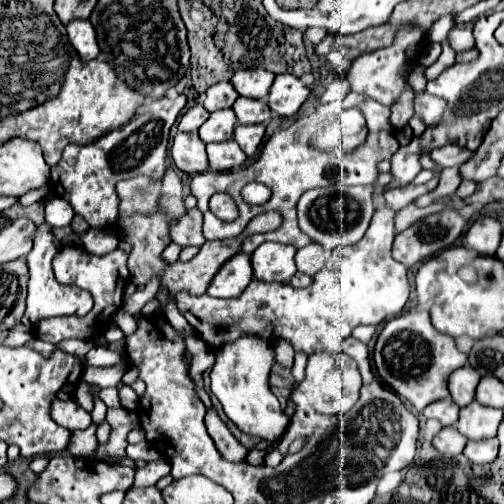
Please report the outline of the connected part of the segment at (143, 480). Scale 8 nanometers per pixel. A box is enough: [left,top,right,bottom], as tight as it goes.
[134,460,170,488]

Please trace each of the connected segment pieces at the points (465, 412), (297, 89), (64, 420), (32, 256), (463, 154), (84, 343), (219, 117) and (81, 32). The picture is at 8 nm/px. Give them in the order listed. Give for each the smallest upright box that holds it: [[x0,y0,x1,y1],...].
[[456,400,502,440],[268,74,310,118],[52,400,92,432],[24,224,92,326],[430,144,472,168],[58,339,94,356],[200,110,236,142],[66,20,100,62]]

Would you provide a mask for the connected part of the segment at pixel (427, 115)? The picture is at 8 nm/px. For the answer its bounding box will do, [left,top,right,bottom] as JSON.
[414,92,446,126]

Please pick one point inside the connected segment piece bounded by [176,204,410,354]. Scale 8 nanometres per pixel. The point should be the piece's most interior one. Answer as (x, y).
(362, 284)

